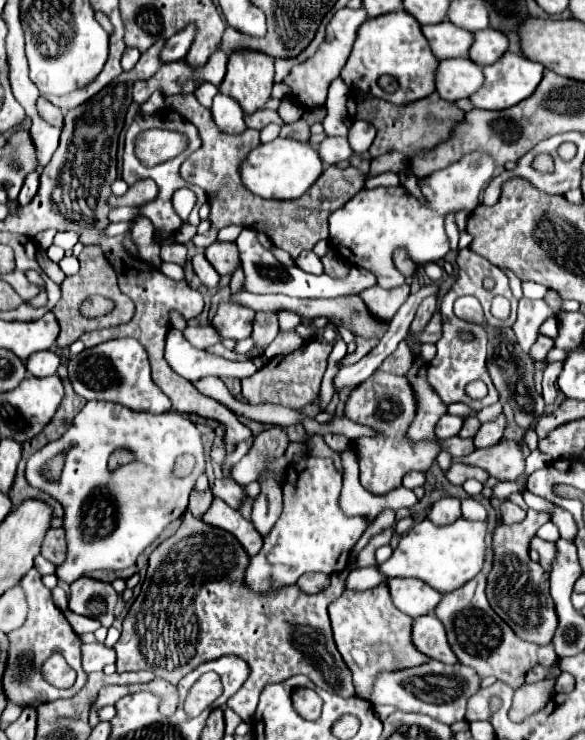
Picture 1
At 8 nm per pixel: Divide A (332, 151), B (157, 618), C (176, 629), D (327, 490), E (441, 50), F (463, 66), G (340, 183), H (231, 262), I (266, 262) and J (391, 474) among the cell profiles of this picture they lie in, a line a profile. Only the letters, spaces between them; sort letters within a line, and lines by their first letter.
A
B C
D
E
F
G
H
I
J

